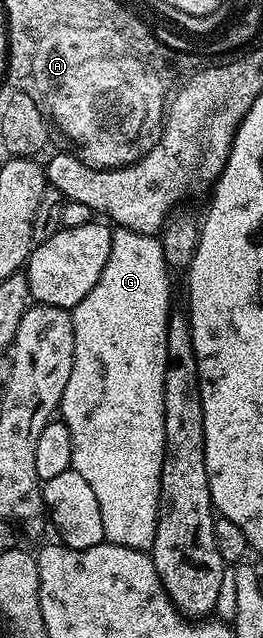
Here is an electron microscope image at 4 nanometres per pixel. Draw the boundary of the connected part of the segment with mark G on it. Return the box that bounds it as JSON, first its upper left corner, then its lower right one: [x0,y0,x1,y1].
[60,229,172,551]

